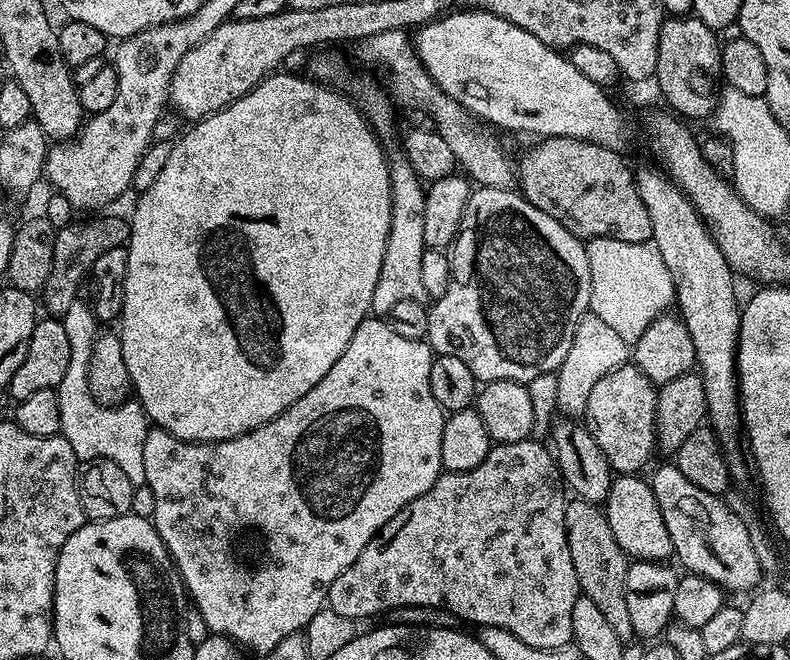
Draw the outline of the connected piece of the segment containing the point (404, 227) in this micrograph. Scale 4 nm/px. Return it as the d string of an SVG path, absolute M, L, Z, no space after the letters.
M404 158L393 159L392 170L392 221L386 242L386 254L382 272L378 274L378 286L374 286L372 312L377 317L387 317L388 312L401 300L424 300L426 286L422 286L422 254L426 238L425 185Z

